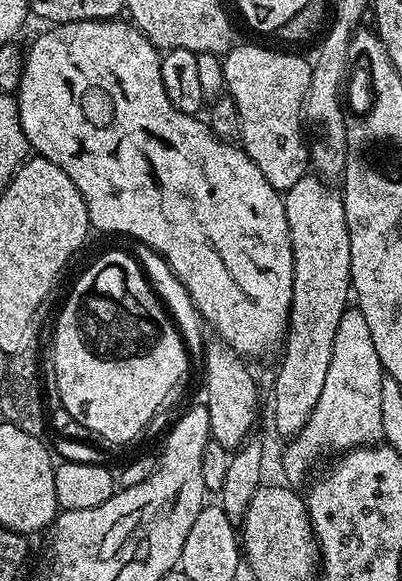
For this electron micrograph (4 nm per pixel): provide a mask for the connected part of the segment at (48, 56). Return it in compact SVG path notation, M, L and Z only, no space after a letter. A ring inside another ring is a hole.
M112 19L110 21L70 21L64 25L56 24L54 27L47 27L47 30L32 43L26 46L25 56L23 59L23 74L19 80L19 88L17 90L17 100L19 103L19 122L23 128L23 134L27 137L27 144L38 156L49 159L49 163L57 163L57 167L61 167L61 171L65 171L65 175L69 175L69 179L73 179L73 184L77 186L77 191L81 191L81 199L85 199L85 207L89 211L89 219L91 220L91 229L97 231L100 229L103 233L124 233L127 237L132 237L132 242L140 245L148 245L153 251L157 251L169 263L169 267L177 275L177 279L187 288L189 295L195 301L195 306L199 308L199 314L202 320L212 325L216 329L218 340L223 341L230 349L242 355L244 358L263 357L266 353L271 353L280 348L281 342L284 340L287 323L290 321L290 307L293 299L294 287L294 259L293 247L291 246L289 223L286 222L286 209L283 206L284 194L280 190L274 189L269 183L269 179L265 179L265 175L261 175L261 171L257 168L257 163L253 163L253 159L249 159L249 155L238 144L222 141L219 136L213 132L210 124L206 120L198 121L200 118L193 113L186 113L180 109L175 109L173 103L169 99L169 95L165 95L165 83L161 83L161 53L156 49L151 41L142 31L136 29L134 24L127 19Z

